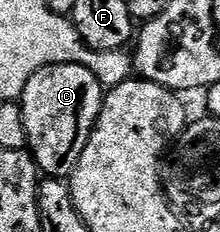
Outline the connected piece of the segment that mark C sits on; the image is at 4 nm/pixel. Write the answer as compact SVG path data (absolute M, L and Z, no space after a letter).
M52 64L38 70L30 82L26 82L18 103L24 115L27 147L37 169L45 177L71 177L80 155L86 149L87 140L100 117L102 103L100 77L92 71L91 67L83 64Z

